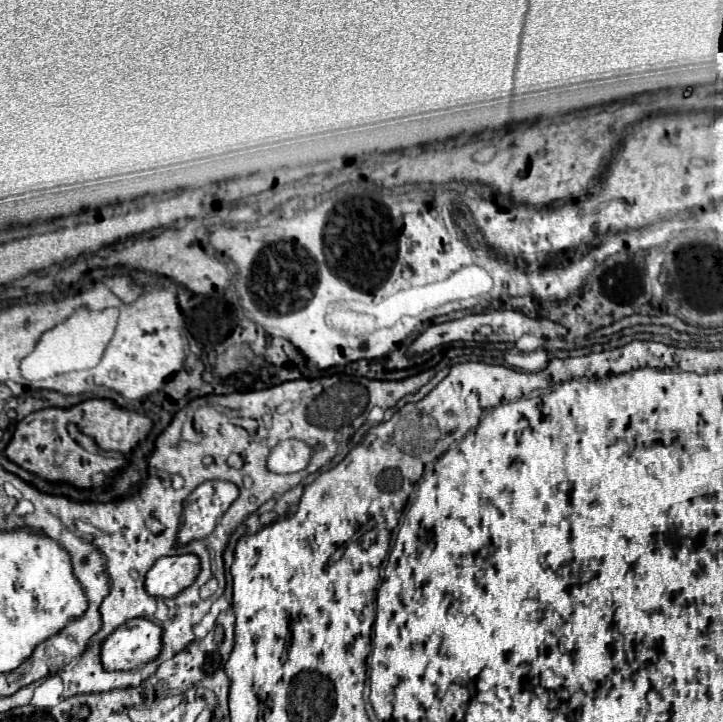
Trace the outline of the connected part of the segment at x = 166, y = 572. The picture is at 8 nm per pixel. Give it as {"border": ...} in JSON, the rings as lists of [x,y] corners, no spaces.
{"border":[[[193,553],[169,555],[155,561],[145,579],[145,589],[155,597],[173,597],[193,585],[201,571],[201,561]]]}

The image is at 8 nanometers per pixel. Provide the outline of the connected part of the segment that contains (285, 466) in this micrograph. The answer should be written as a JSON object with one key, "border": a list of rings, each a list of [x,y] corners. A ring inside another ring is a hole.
{"border":[[[287,439],[275,445],[267,457],[267,467],[273,473],[297,473],[309,465],[311,447],[301,439]]]}

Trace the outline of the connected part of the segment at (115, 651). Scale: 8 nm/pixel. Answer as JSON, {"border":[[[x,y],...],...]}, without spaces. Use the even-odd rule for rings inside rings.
{"border":[[[131,619],[111,633],[101,647],[107,671],[129,671],[145,665],[161,653],[161,625],[151,619]]]}

